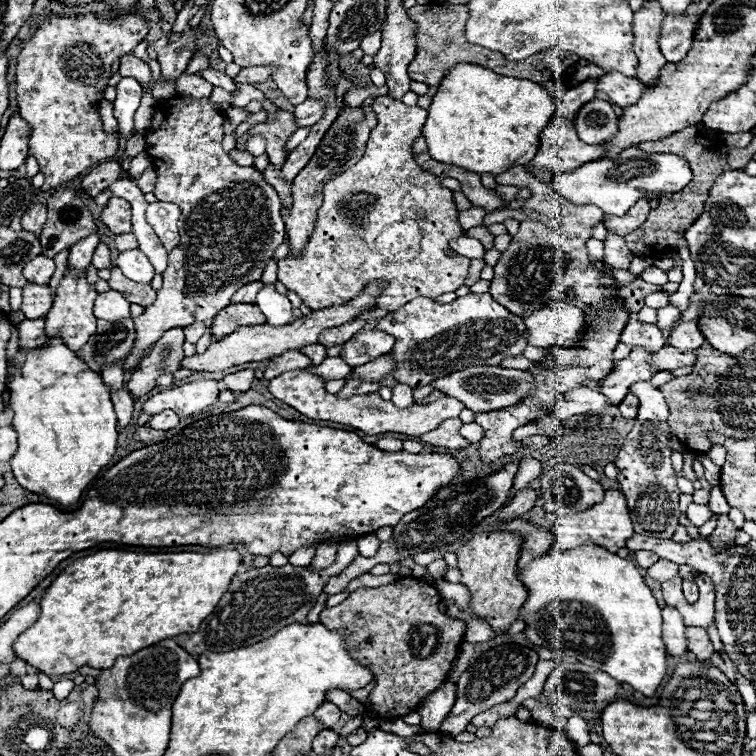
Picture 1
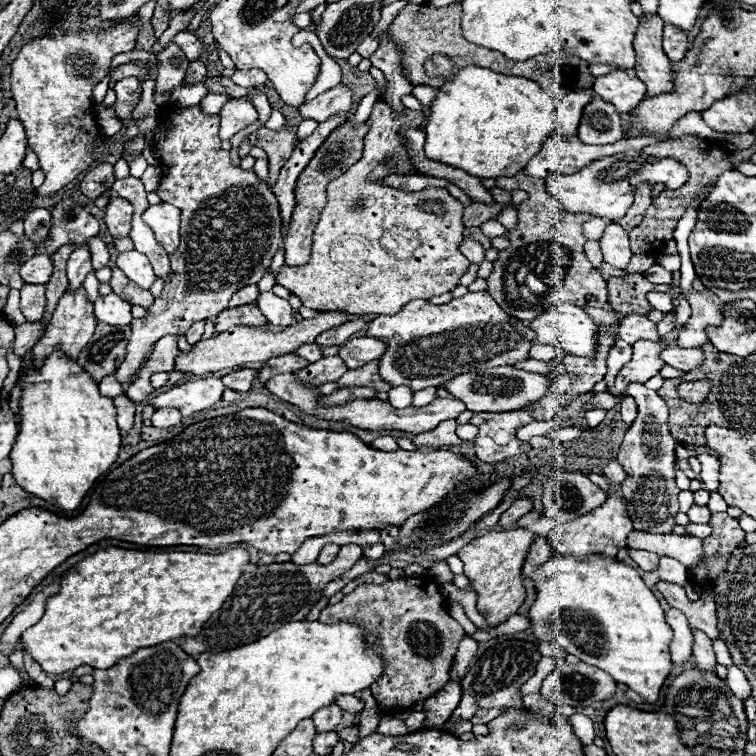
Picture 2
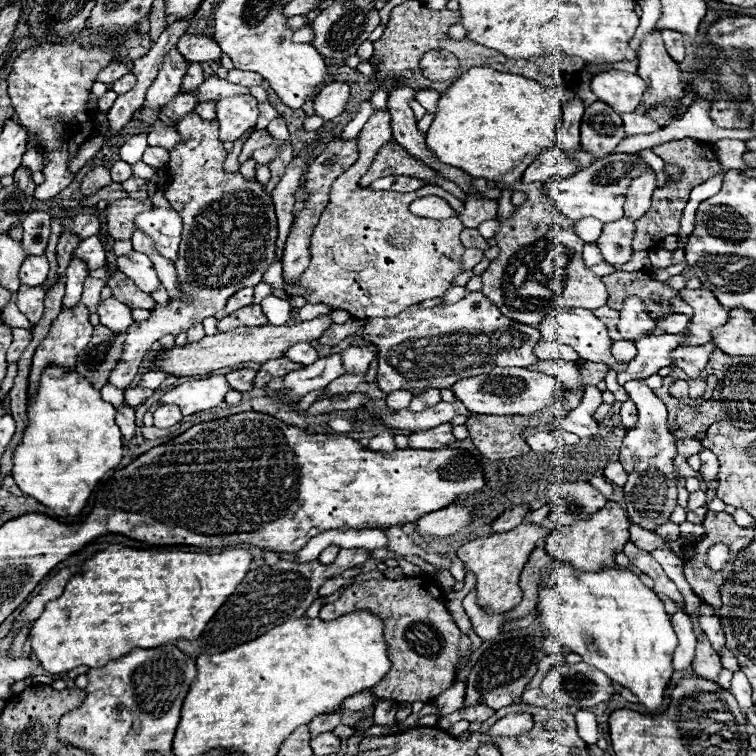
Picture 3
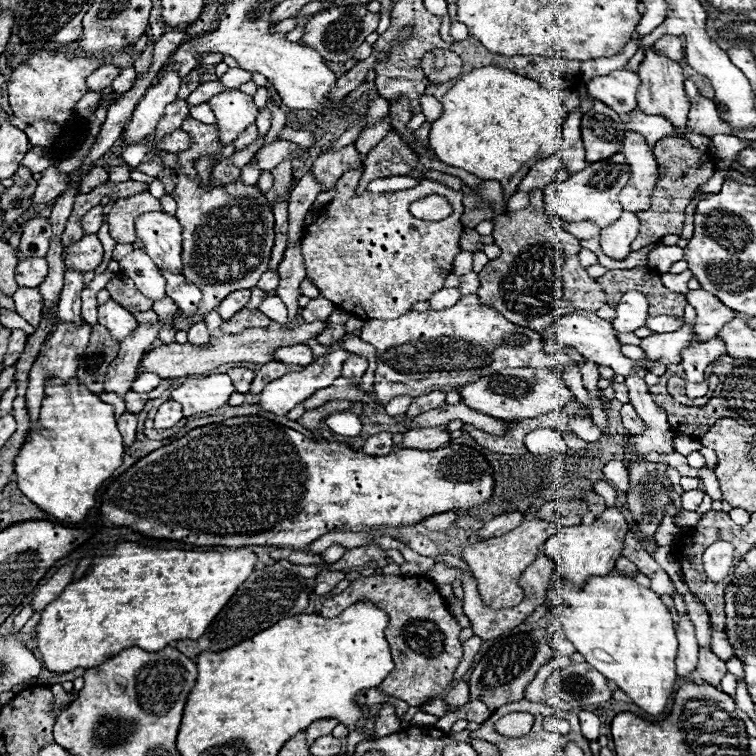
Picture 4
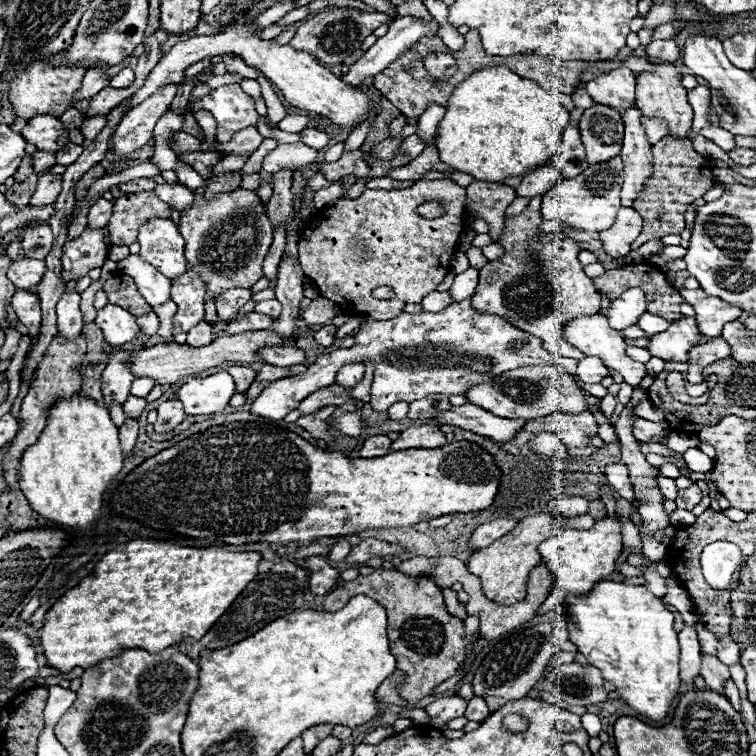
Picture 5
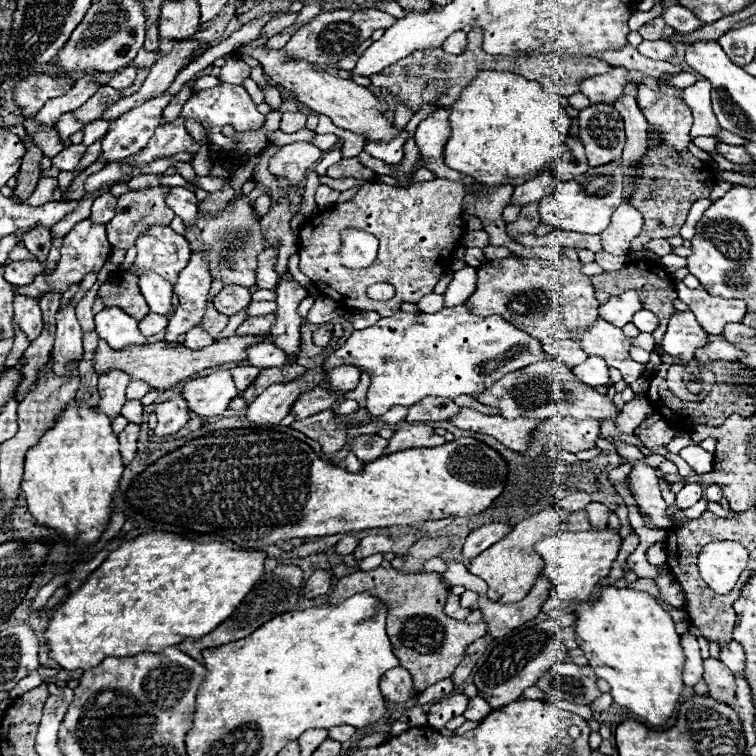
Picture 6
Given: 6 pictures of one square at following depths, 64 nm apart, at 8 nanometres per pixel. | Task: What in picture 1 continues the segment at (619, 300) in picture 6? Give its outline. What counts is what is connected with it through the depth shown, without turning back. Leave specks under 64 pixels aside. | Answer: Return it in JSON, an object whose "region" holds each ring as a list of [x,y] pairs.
{"region":[[[634,316],[630,318],[628,326],[624,328],[620,340],[624,344],[628,344],[630,348],[638,346],[638,348],[644,348],[648,352],[656,352],[656,350],[660,350],[666,344],[662,332],[654,324],[642,324]]]}

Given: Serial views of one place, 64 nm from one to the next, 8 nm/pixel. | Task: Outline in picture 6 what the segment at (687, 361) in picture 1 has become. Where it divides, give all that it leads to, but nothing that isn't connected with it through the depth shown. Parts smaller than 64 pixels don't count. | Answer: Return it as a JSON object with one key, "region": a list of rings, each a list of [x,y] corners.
{"region":[[[726,340],[710,342],[704,348],[698,348],[694,352],[694,360],[700,362],[700,364],[708,364],[708,362],[714,362],[714,360],[732,360],[732,362],[736,362],[740,356],[744,356],[744,352],[740,352],[738,348],[734,348]]]}

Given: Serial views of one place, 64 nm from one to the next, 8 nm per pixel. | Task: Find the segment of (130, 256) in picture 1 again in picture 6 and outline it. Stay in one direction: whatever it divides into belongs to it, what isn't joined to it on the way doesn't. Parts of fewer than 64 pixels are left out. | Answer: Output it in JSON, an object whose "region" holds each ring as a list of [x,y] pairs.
{"region":[[[130,264],[126,270],[138,276],[140,292],[146,298],[150,310],[156,314],[162,314],[162,316],[170,316],[172,314],[170,312],[172,310],[172,306],[170,306],[172,286],[168,286],[168,282],[162,276],[156,276],[156,272],[140,272],[136,268],[136,264]]]}

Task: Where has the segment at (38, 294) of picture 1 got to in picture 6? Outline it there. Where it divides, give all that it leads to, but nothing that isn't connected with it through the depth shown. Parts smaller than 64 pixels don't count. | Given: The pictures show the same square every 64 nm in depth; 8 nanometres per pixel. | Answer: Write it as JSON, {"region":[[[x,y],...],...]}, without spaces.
{"region":[[[22,294],[14,296],[14,320],[18,322],[20,330],[26,332],[28,340],[36,340],[42,332],[42,314],[36,298],[28,298]]]}

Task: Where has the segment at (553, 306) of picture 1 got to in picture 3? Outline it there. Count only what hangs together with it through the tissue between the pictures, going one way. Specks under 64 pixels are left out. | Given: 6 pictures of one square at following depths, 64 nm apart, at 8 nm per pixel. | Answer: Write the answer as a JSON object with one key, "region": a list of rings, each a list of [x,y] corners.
{"region":[[[560,308],[560,310],[552,312],[552,316],[546,316],[542,320],[542,324],[538,324],[536,328],[540,330],[542,340],[546,340],[546,342],[560,340],[562,344],[574,348],[580,358],[590,360],[590,362],[608,362],[608,366],[616,366],[620,370],[620,364],[616,364],[612,354],[610,354],[612,340],[608,336],[608,330],[590,310],[584,310],[584,308]]]}

